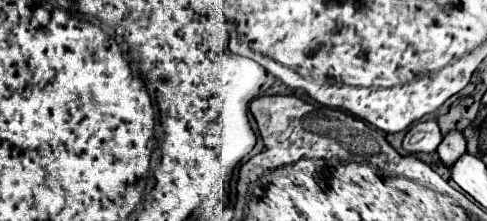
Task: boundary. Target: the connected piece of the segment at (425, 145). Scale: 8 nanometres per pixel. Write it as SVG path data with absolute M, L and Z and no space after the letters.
M424 120L414 124L404 136L402 148L406 152L434 152L442 142L442 132L436 120Z

